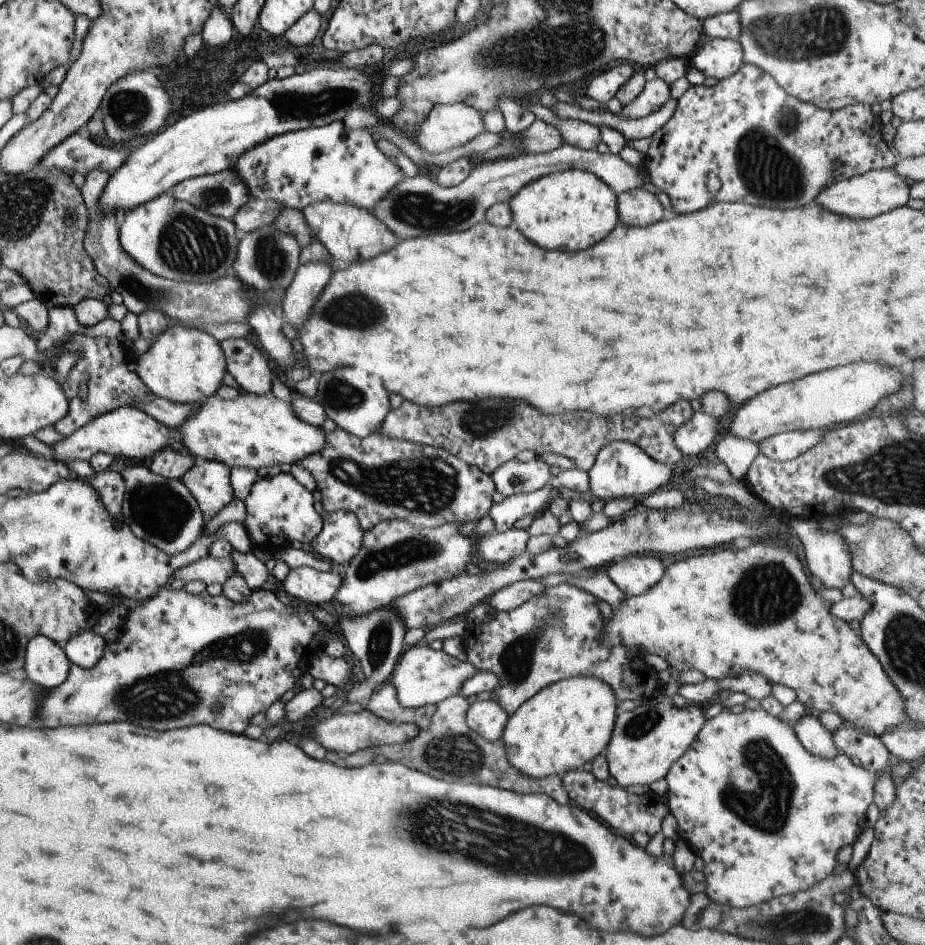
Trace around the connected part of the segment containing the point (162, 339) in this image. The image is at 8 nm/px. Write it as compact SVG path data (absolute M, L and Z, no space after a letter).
M175 326L165 329L136 359L134 373L155 397L174 403L191 404L215 396L226 372L225 359L217 342L205 331Z

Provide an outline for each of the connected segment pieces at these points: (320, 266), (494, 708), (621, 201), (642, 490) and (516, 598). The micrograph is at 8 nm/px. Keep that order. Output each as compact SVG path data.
M331 258L325 263L305 263L298 266L281 300L287 331L298 329L305 322L334 269Z
M488 699L470 704L464 719L472 731L478 732L486 741L493 742L502 738L507 717L508 714L497 701Z
M643 188L616 195L616 211L619 212L619 222L625 226L649 226L663 216L663 209L657 198Z
M611 441L602 446L591 465L588 474L589 497L609 501L614 498L637 497L649 494L669 482L673 475L672 465L651 460L635 443L627 441Z
M535 579L515 581L493 591L486 602L495 611L505 612L523 604L531 596L541 594L543 589L546 587Z

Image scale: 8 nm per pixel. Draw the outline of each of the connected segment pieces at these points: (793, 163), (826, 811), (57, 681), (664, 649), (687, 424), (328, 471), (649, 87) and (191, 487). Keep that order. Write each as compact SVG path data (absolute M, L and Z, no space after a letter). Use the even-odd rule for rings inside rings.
M743 63L731 76L721 79L714 86L691 85L679 98L673 114L662 124L661 128L650 136L650 143L643 155L643 168L646 170L648 180L660 192L667 194L673 212L687 214L695 212L711 203L745 202L753 206L771 206L771 208L797 208L813 202L817 194L828 186L843 179L848 179L873 169L893 168L897 163L897 156L881 138L880 119L871 113L870 106L857 103L834 111L821 110L812 104L801 102L799 99L787 94L775 79L763 69Z
M761 707L756 709L743 709L741 712L718 711L715 709L708 713L704 726L696 734L691 746L671 764L670 769L664 776L667 782L665 798L670 814L675 818L678 826L678 838L689 845L691 850L703 860L705 864L705 880L707 880L707 896L723 906L743 908L751 905L767 902L772 898L795 894L809 888L812 884L823 880L831 875L835 866L837 850L846 844L852 844L857 836L863 832L867 823L865 812L872 800L872 780L874 774L866 771L863 767L857 767L851 763L846 754L835 753L832 757L820 757L808 753L797 740L792 726L783 722L779 716L769 715Z
M37 635L26 644L24 667L27 679L43 689L59 686L69 670L64 650L49 637Z
M785 538L771 541L755 541L747 548L717 548L717 550L705 550L695 556L687 556L683 560L677 560L665 569L665 574L659 582L655 583L646 593L634 597L626 597L626 600L617 608L612 610L612 618L607 622L604 618L604 628L600 639L604 645L612 647L621 645L627 648L644 648L649 654L661 656L666 661L667 667L672 672L682 673L686 670L699 670L707 679L717 680L720 678L735 678L741 673L755 673L764 676L771 684L783 684L795 692L796 700L801 702L805 708L815 712L833 711L844 718L850 725L855 725L868 733L881 736L887 728L899 724L907 716L904 713L903 699L897 689L891 684L887 675L883 672L879 661L871 654L860 636L849 627L848 621L837 618L830 613L829 600L817 595L816 588L810 582L807 570L797 558L794 548L789 547L790 541Z
M695 411L689 420L683 422L672 432L674 445L681 454L701 454L711 439L717 436L718 418L711 418L702 411Z
M378 430L372 432L365 438L357 438L348 432L326 432L326 446L319 453L311 455L310 457L305 457L296 464L306 468L309 471L309 474L313 477L313 480L316 482L316 490L318 490L320 494L319 510L327 513L333 513L338 510L349 511L357 517L359 526L362 528L363 532L369 530L372 526L375 526L382 520L391 519L409 521L411 524L420 527L439 526L444 522L458 522L459 524L465 522L468 523L469 521L480 519L488 512L492 505L491 494L496 491L496 488L492 484L492 478L490 475L481 472L474 466L468 465L466 462L460 461L458 458L455 458L455 455L449 454L441 447L412 443L407 439L397 439L395 437L390 437L389 435L382 435Z
M655 77L645 81L642 91L633 101L621 105L621 114L614 117L622 119L640 119L659 110L670 99L669 85Z
M201 460L180 478L198 504L203 527L233 500L229 469L222 462Z

